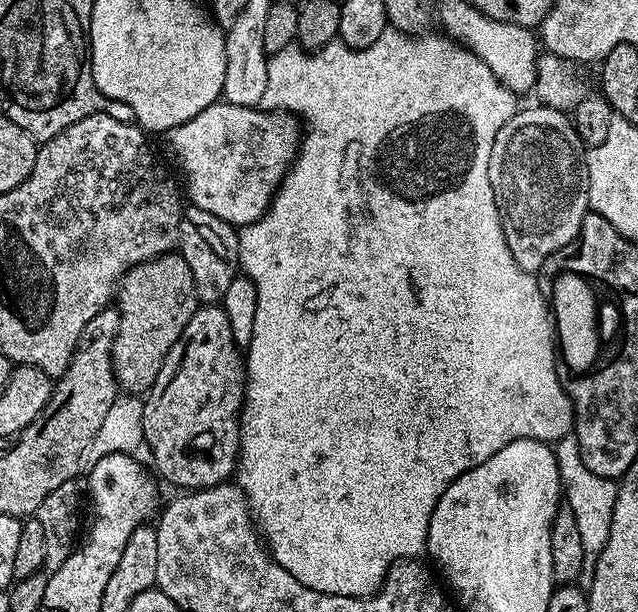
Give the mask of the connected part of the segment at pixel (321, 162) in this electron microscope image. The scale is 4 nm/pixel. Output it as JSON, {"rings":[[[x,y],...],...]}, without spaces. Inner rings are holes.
{"rings":[[[414,34],[410,43],[410,56],[370,56],[367,48],[349,48],[346,44],[335,42],[325,44],[321,50],[303,50],[298,46],[291,46],[279,53],[271,55],[267,59],[268,66],[268,90],[264,90],[264,98],[261,102],[263,109],[272,112],[295,112],[303,121],[304,135],[298,145],[298,155],[294,157],[294,163],[286,172],[286,177],[282,179],[282,184],[278,192],[274,195],[274,200],[270,203],[270,208],[255,222],[247,224],[238,233],[238,263],[241,271],[256,286],[256,323],[252,330],[252,342],[250,347],[245,349],[244,359],[246,361],[246,399],[242,402],[240,413],[240,431],[238,434],[238,455],[236,457],[236,483],[242,489],[246,503],[252,509],[255,525],[270,553],[296,582],[308,586],[317,592],[332,594],[333,596],[373,596],[381,588],[386,580],[386,571],[397,564],[400,560],[413,560],[421,557],[426,552],[426,539],[428,538],[428,524],[432,518],[432,510],[436,510],[436,502],[440,502],[440,494],[448,490],[448,486],[460,474],[480,466],[496,450],[504,450],[517,440],[544,440],[555,442],[555,456],[557,458],[557,470],[561,476],[561,484],[565,503],[568,504],[575,515],[576,526],[579,527],[580,542],[584,547],[584,566],[587,570],[593,569],[598,556],[607,544],[608,531],[611,529],[611,514],[615,508],[615,498],[617,496],[617,483],[606,479],[602,475],[594,474],[584,465],[580,458],[579,443],[571,434],[574,430],[574,407],[556,374],[556,328],[552,323],[552,312],[548,307],[547,297],[544,295],[544,288],[536,279],[535,273],[526,272],[518,267],[516,258],[512,258],[512,250],[508,250],[508,242],[504,238],[504,230],[500,222],[500,210],[496,206],[496,198],[492,194],[492,182],[488,182],[488,158],[492,158],[492,142],[496,142],[496,134],[513,118],[515,112],[519,111],[520,104],[517,104],[515,93],[509,92],[488,70],[488,66],[483,60],[477,60],[470,52],[463,50],[455,41],[445,38],[443,35],[426,36],[430,34]],[[340,82],[346,82],[346,128],[326,128],[328,124],[328,110],[334,100],[336,88]]]}

